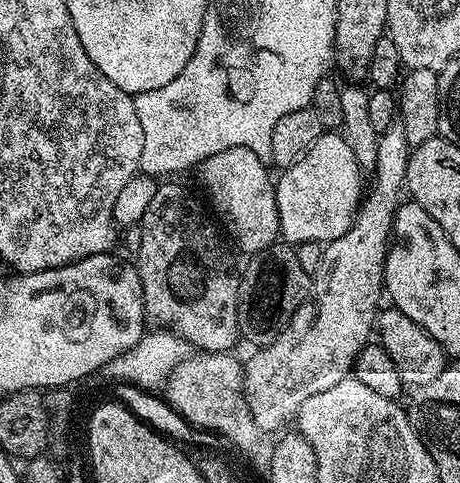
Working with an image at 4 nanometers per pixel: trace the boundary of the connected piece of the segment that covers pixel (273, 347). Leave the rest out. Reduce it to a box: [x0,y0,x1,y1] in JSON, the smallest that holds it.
[243,122,409,433]

